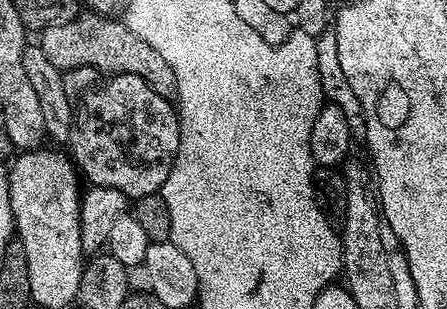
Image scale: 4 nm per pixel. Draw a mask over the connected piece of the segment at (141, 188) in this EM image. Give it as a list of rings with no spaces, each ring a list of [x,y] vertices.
[[[67,68],[62,72],[62,81],[64,82],[64,94],[68,94],[68,102],[73,112],[73,124],[70,131],[70,139],[68,141],[68,150],[71,154],[75,165],[80,169],[81,175],[90,179],[92,186],[106,185],[109,188],[120,190],[127,196],[127,199],[137,200],[145,195],[152,195],[161,191],[170,173],[170,167],[174,165],[174,153],[178,150],[178,142],[180,139],[180,117],[176,111],[175,105],[171,101],[166,100],[160,94],[156,94],[156,90],[152,90],[152,86],[148,86],[148,82],[144,78],[140,78],[136,74],[120,74],[119,76],[107,75],[104,79],[103,73],[96,71],[95,68]]]

